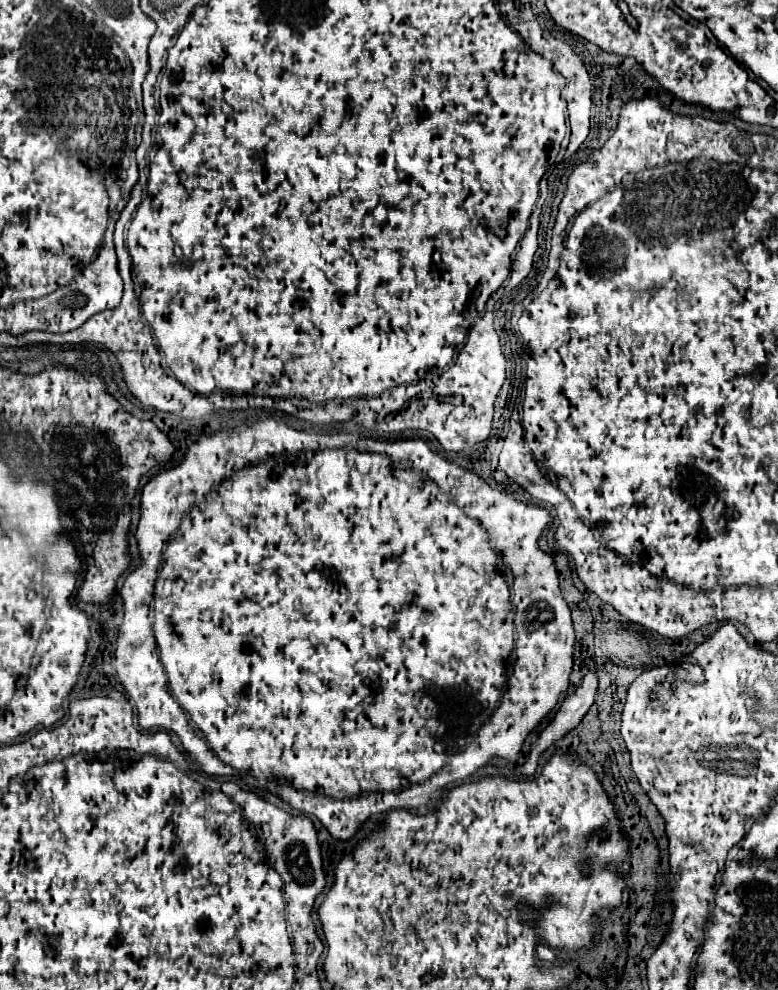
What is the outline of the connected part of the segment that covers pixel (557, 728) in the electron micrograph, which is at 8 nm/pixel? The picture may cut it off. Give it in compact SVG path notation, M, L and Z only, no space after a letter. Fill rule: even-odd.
M593 672L585 674L583 684L565 698L565 702L561 704L559 712L551 718L551 722L541 730L537 742L531 748L531 754L527 758L527 762L521 766L521 774L531 778L537 770L537 762L539 756L555 746L555 742L559 742L565 734L569 734L571 730L575 730L579 726L579 722L583 720L583 716L587 714L587 710L591 708L591 704L595 702L595 692L597 692L597 676Z

